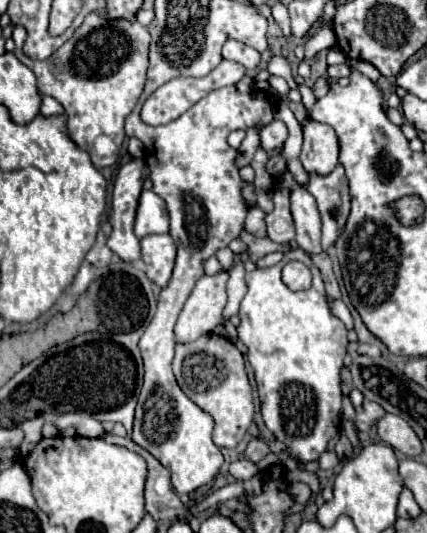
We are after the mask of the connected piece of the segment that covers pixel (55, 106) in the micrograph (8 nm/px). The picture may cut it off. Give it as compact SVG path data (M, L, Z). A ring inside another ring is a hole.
M41 94L41 114L43 114L43 116L63 114L63 106L61 106L61 104L59 104L55 98Z

